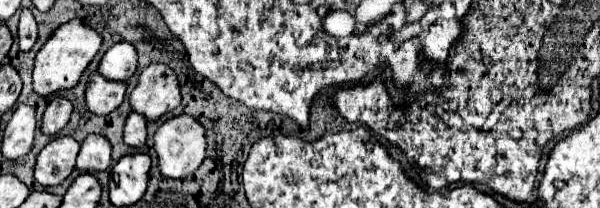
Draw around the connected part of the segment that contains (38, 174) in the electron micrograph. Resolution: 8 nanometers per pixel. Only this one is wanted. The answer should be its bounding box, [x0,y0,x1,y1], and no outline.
[34,137,80,185]

